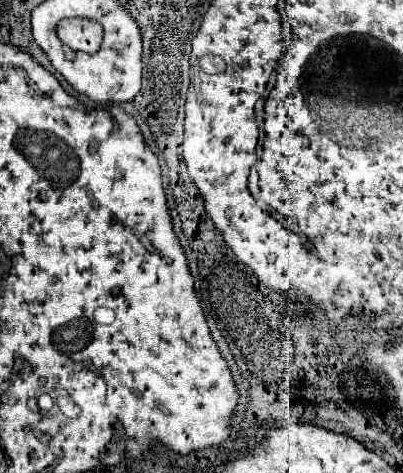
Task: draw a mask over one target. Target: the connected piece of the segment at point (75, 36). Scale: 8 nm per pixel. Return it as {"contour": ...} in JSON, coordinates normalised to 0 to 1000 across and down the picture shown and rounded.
{"contour":[[[218,36],[154,40],[139,57],[139,70],[149,87],[184,108],[233,116],[253,99],[253,57],[243,44]]]}

